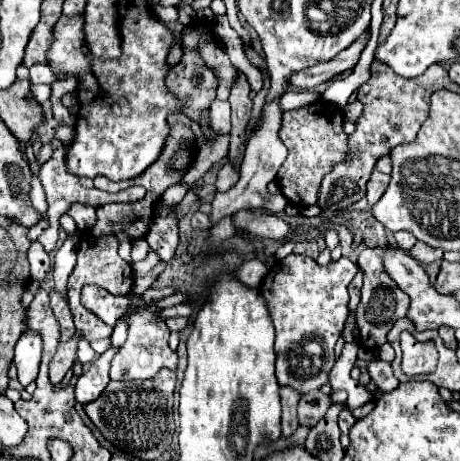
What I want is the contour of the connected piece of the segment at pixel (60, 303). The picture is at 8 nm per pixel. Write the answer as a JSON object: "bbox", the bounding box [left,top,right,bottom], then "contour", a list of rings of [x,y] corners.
{"bbox":[49,289,75,341],"contour":[[[51,289],[49,297],[51,297],[51,309],[53,309],[53,313],[61,325],[61,341],[67,341],[69,337],[73,337],[73,329],[75,329],[73,317],[69,311],[69,303],[57,289]]]}

